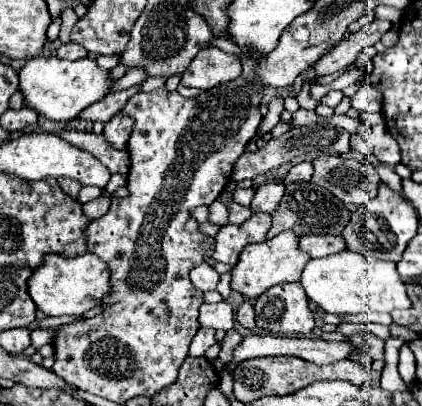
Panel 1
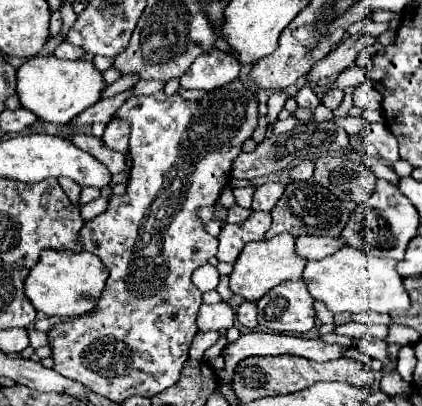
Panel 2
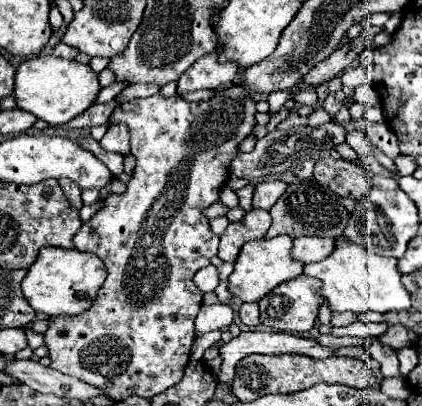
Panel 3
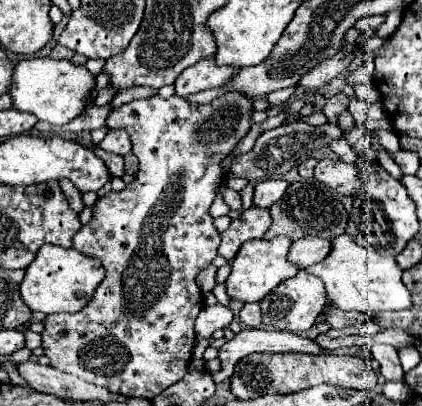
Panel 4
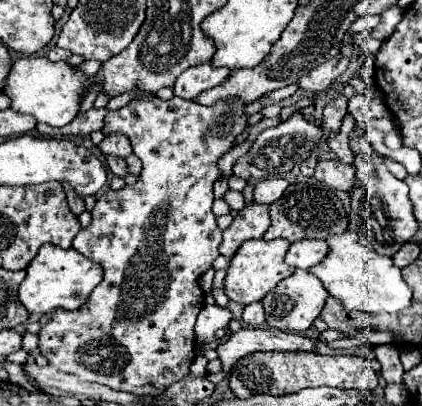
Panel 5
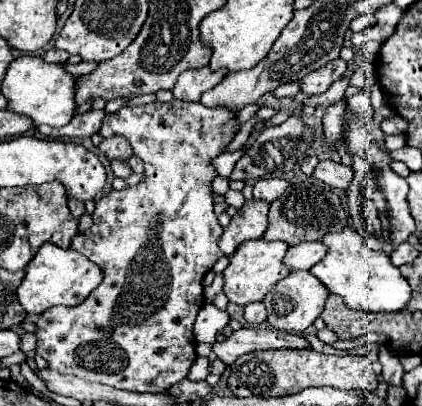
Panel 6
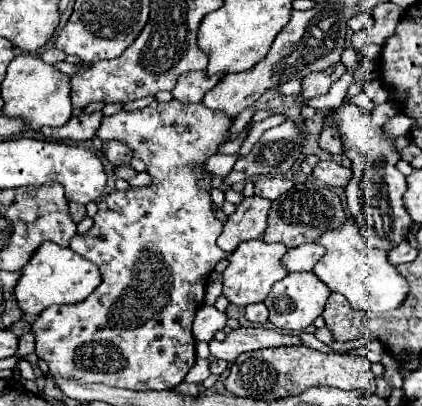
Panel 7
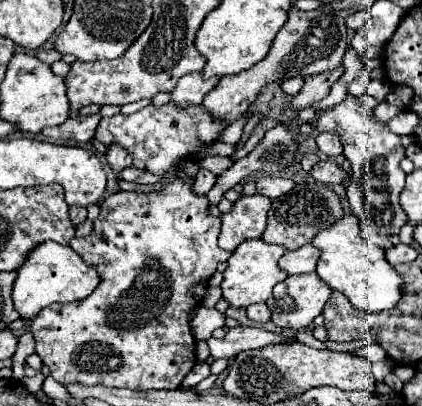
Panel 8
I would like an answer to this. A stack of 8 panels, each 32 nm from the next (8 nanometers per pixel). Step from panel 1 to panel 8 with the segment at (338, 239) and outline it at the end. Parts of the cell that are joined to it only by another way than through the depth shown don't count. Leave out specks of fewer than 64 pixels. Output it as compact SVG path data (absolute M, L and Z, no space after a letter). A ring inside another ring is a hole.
M304 244L298 250L290 250L280 258L280 268L288 274L304 274L314 272L316 262L320 258L320 250L312 244Z

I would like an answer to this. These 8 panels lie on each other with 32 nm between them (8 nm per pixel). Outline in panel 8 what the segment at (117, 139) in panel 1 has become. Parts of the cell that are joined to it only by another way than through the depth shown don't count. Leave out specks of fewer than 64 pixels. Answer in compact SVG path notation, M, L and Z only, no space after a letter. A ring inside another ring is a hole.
M110 144L110 146L108 146L108 150L106 150L106 160L108 160L108 164L112 166L114 174L118 174L120 170L132 166L132 156L130 156L130 152L128 152L126 148L118 146L118 144Z

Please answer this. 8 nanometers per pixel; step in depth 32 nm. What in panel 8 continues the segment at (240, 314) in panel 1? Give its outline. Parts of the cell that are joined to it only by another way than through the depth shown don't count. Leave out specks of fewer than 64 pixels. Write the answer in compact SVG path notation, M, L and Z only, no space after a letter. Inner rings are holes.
M252 304L246 308L246 316L252 320L252 322L258 322L258 324L264 324L270 320L270 312L268 312L268 306L266 304Z

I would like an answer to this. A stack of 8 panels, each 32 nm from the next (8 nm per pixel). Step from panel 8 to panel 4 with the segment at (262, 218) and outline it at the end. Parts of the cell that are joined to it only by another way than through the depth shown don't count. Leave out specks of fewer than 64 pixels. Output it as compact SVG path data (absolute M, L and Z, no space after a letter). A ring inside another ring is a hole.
M252 206L252 208L244 210L242 216L238 220L234 220L226 232L222 232L218 256L232 262L234 256L238 254L240 246L248 240L262 238L266 234L266 230L270 228L270 224L272 224L272 220L270 220L270 212L266 208Z

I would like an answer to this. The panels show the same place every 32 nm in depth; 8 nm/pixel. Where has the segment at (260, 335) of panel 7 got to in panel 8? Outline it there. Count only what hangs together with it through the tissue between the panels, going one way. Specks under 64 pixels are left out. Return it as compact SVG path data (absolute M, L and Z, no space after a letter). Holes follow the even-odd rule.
M236 326L226 332L222 340L210 338L210 354L212 358L234 358L244 350L252 348L262 348L262 346L272 346L272 344L282 344L282 342L294 342L294 338L286 338L262 328L248 328L248 326Z

